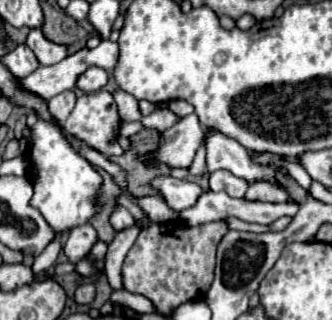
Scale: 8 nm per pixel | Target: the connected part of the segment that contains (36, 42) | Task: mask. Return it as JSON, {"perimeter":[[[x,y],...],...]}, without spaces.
{"perimeter":[[[40,28],[30,30],[26,46],[36,54],[38,62],[44,64],[44,66],[60,62],[62,58],[66,58],[66,54],[68,54],[68,50],[70,50],[70,46],[66,46],[66,44],[56,44],[56,42],[52,42],[52,40],[48,40],[48,38],[42,34]]]}

